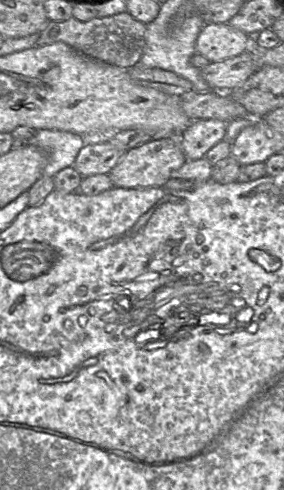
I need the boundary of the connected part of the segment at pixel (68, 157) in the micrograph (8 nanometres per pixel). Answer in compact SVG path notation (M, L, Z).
M40 129L37 130L28 145L41 148L47 155L47 163L42 176L54 177L64 168L73 166L77 154L86 144L86 138L72 132Z

